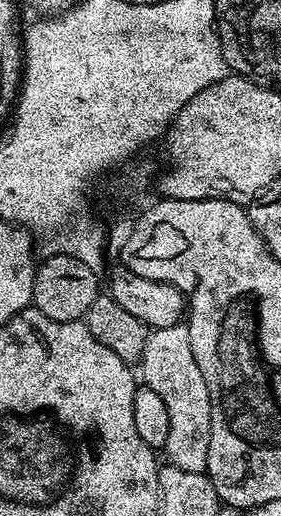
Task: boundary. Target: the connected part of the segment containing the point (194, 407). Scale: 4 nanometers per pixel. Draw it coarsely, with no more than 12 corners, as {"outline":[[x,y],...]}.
{"outline":[[188,325],[150,329],[140,381],[167,408],[163,454],[205,473],[211,396]]}

